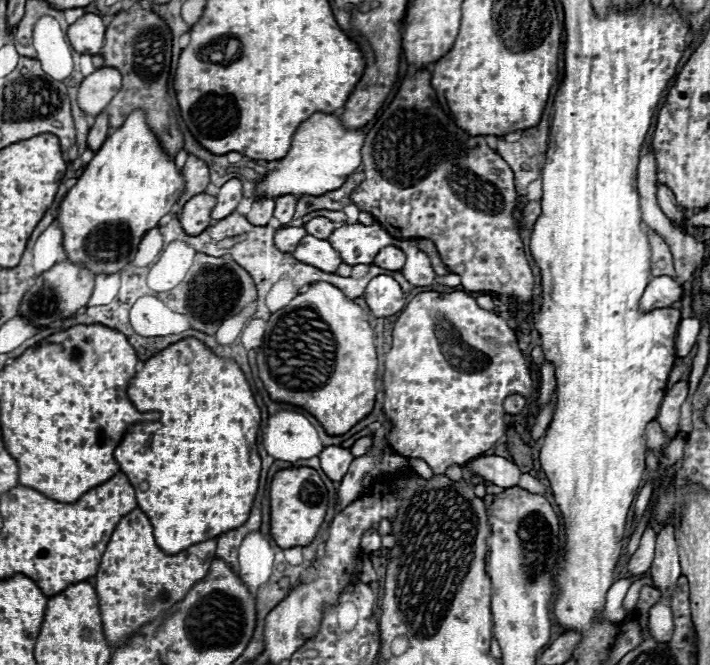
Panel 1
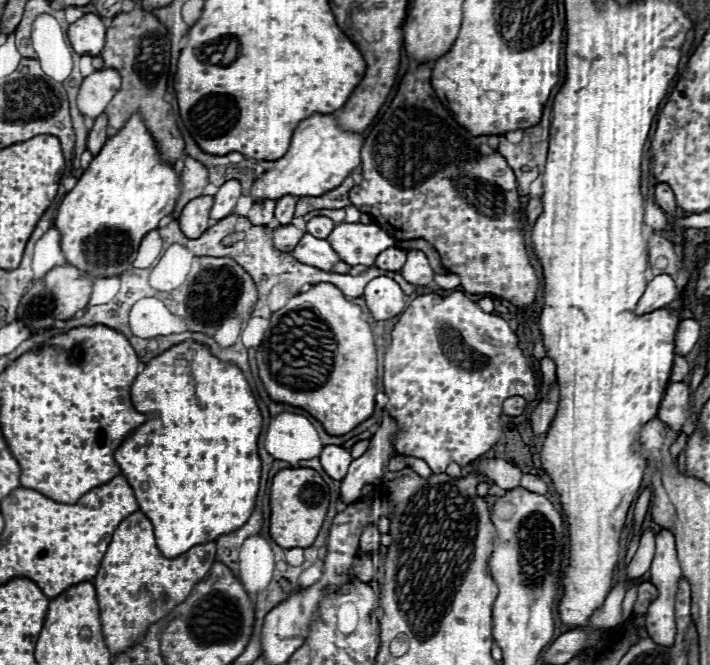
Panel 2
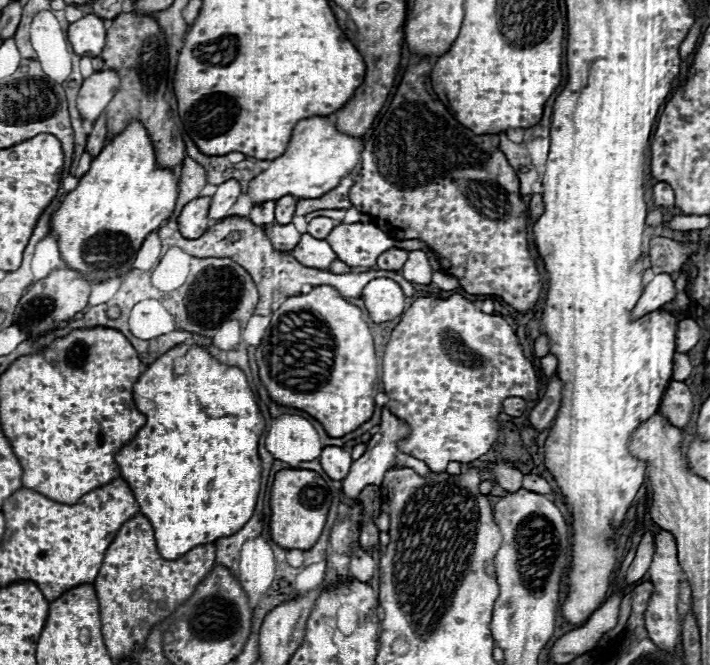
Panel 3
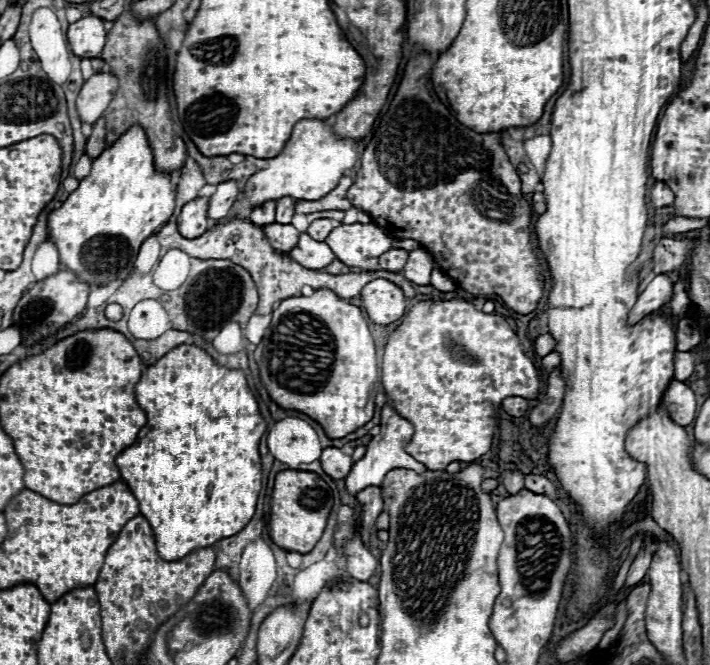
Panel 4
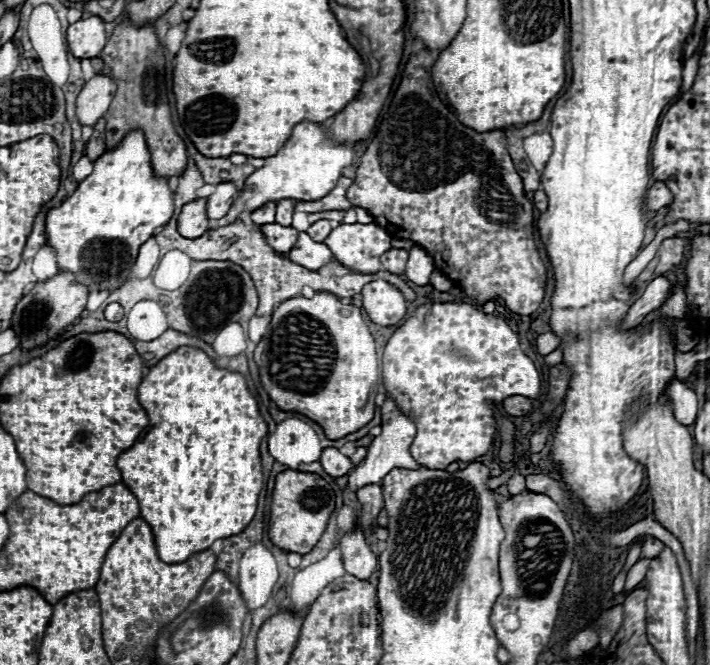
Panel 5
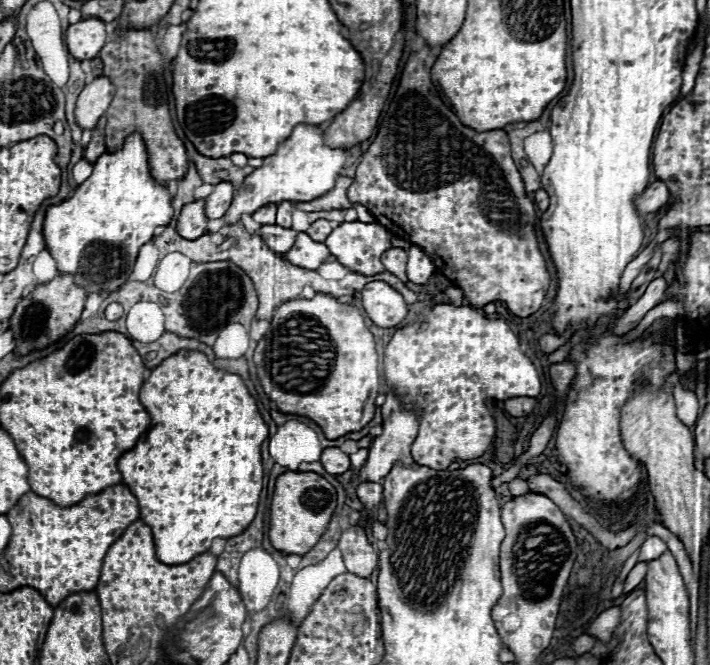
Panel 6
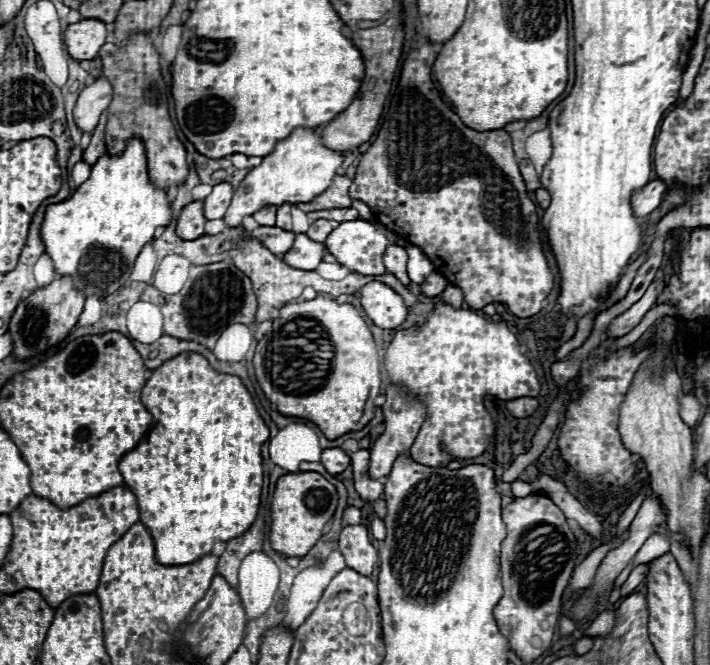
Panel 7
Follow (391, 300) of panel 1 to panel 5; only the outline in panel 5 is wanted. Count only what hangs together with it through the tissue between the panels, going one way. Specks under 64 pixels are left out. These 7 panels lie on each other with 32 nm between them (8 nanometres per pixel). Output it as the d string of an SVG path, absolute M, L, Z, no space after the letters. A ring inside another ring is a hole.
M386 280L368 282L362 288L362 306L368 318L378 326L394 326L406 316L406 300Z

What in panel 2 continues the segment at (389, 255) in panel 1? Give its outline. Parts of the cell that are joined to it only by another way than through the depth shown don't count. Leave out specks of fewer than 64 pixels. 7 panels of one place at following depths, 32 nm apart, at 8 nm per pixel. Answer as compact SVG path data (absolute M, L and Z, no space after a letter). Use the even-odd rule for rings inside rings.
M388 248L376 258L376 266L382 270L390 270L390 272L400 270L404 262L406 262L406 252L400 248Z

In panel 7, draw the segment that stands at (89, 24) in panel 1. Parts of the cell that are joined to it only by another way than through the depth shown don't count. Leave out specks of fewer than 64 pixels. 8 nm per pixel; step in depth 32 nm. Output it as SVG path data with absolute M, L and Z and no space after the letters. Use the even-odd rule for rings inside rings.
M80 20L64 32L64 44L74 60L92 60L106 44L106 24L100 20Z

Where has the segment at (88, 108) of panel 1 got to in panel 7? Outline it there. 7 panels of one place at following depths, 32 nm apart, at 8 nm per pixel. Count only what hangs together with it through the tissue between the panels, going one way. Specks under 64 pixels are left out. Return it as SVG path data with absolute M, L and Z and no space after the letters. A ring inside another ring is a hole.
M100 78L94 84L86 86L80 92L78 102L74 106L76 126L82 132L88 132L88 134L94 132L94 128L98 126L100 114L108 108L110 100L112 100L112 86L104 78Z

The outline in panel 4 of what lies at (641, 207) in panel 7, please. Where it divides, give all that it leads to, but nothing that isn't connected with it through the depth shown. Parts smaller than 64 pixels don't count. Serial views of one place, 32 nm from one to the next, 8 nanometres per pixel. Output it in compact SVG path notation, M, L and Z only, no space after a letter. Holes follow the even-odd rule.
M656 182L650 190L650 208L658 210L658 208L664 208L664 206L672 206L672 190L664 184L664 182Z

